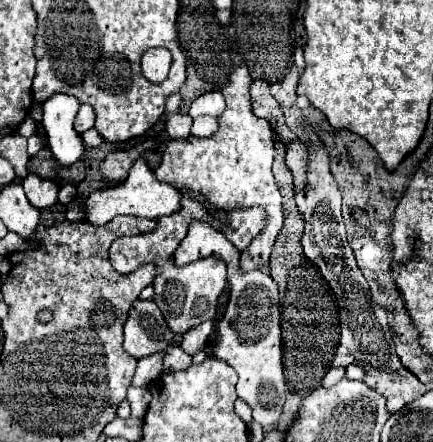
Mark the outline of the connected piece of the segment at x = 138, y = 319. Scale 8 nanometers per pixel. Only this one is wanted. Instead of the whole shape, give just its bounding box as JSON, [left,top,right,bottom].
[123,300,175,358]

